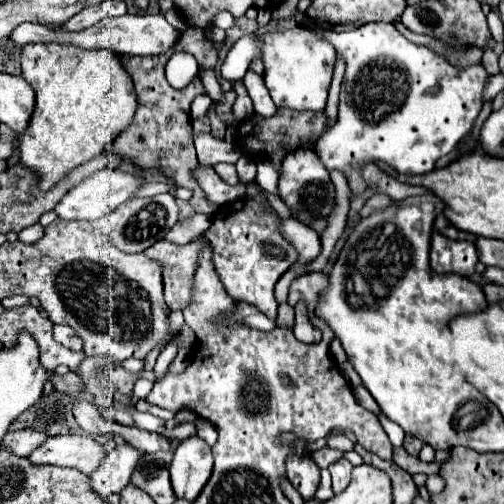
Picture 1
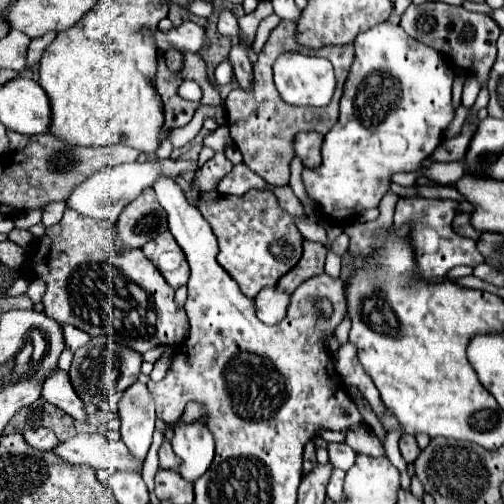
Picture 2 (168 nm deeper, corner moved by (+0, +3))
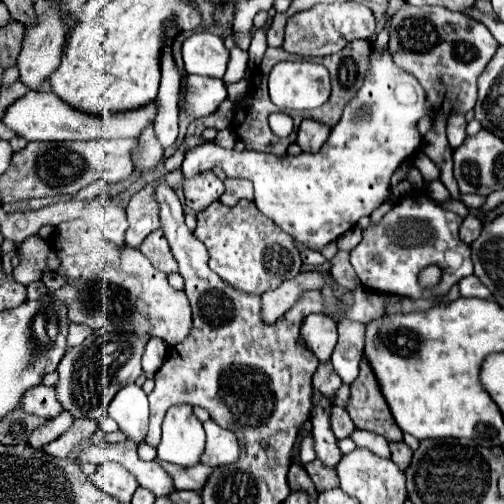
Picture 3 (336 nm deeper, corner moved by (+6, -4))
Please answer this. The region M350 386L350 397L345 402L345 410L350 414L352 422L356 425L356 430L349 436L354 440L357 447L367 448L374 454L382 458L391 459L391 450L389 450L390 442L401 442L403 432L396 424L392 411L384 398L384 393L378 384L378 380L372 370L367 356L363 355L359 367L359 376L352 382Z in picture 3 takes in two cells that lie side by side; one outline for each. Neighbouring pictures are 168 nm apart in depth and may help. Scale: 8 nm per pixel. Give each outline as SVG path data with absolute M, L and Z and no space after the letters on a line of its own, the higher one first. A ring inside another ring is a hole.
M363 355L359 376L349 386L350 397L344 408L355 428L380 434L388 443L401 442L403 432L392 416L367 356Z
M356 429L349 436L349 438L352 438L352 440L354 440L354 443L356 443L357 447L367 448L382 458L391 459L391 450L389 450L389 443L383 436L380 436L380 434Z

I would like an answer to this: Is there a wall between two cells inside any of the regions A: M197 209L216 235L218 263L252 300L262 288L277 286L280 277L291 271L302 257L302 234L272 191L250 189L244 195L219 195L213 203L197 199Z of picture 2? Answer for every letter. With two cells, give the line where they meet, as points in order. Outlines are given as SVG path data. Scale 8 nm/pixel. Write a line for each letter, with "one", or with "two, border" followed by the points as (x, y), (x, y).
A: one

